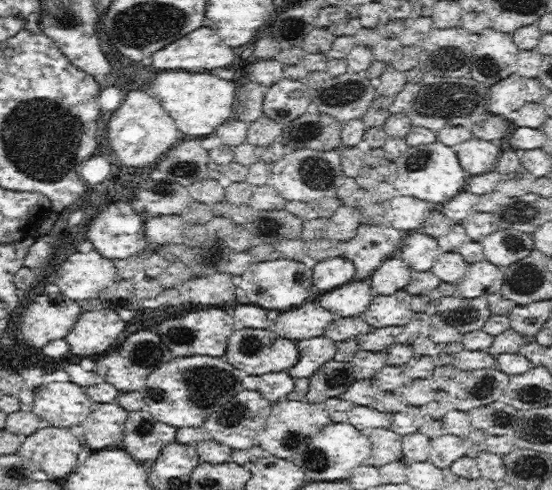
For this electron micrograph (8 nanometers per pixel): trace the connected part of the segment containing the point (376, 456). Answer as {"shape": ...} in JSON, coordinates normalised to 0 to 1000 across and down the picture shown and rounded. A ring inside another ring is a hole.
{"shape":[[[679,873],[661,876],[661,890],[674,908],[665,947],[688,955],[710,941],[730,939],[728,892],[723,886],[705,876]]]}

